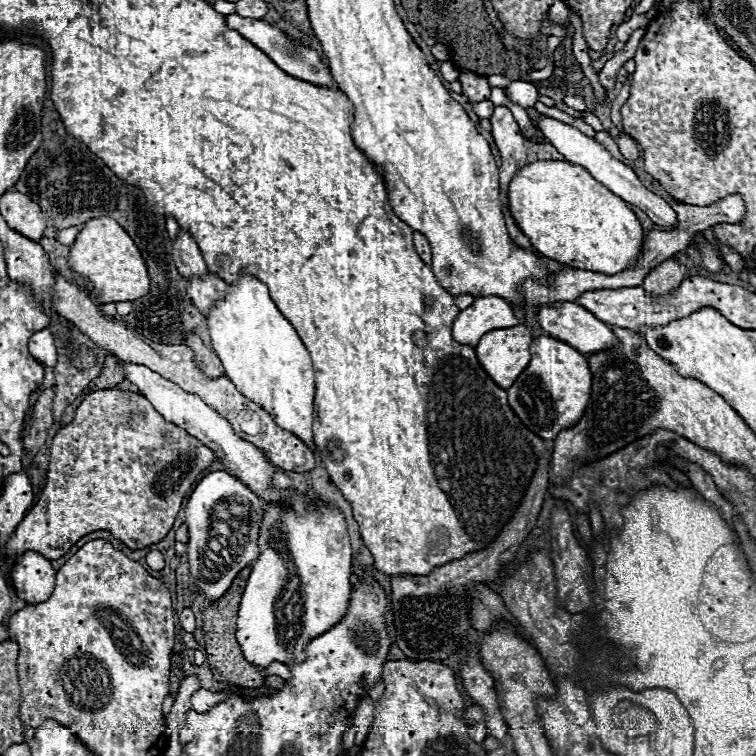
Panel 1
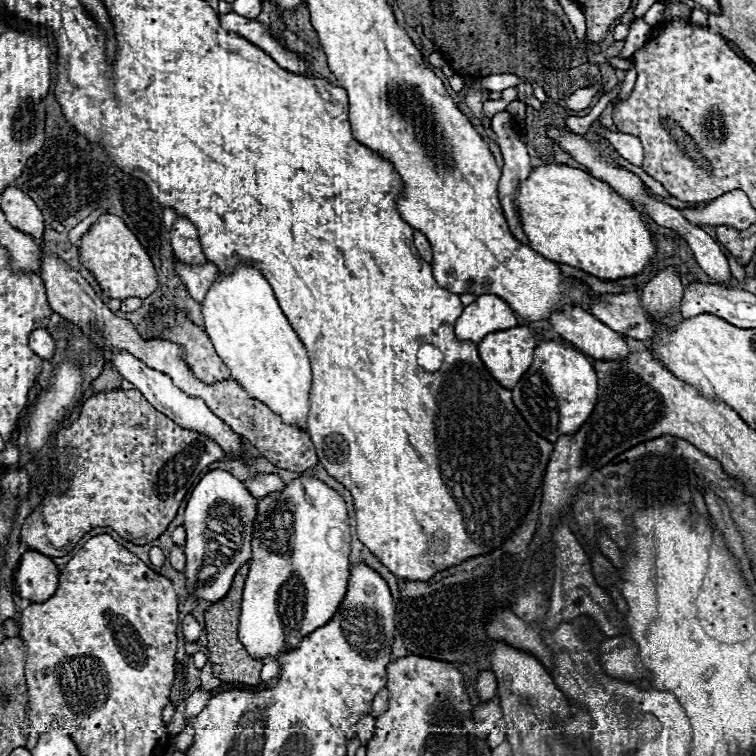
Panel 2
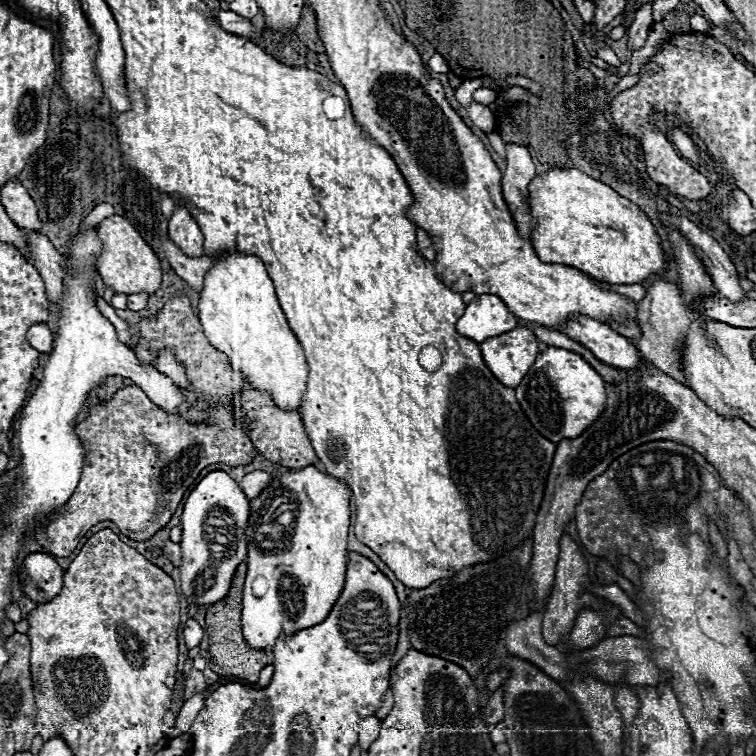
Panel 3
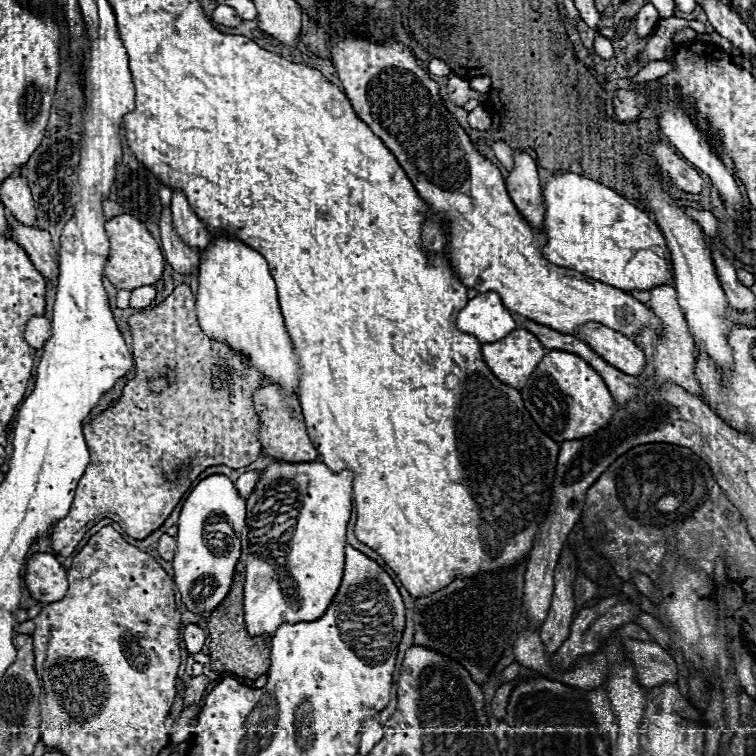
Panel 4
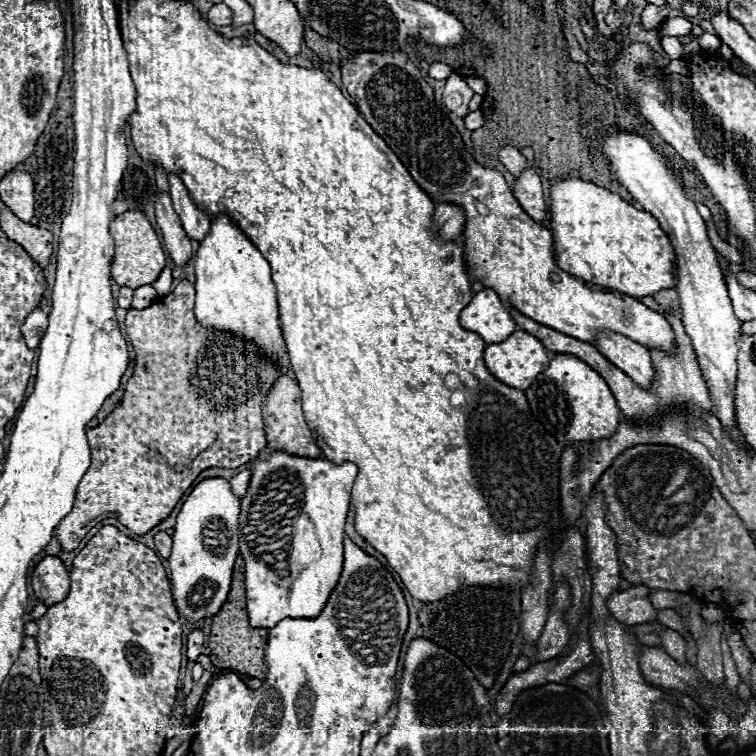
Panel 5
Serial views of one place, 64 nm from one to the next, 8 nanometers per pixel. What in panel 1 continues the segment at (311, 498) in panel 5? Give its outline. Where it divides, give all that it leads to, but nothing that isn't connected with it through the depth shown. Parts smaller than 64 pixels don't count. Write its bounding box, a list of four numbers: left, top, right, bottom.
[236,498,352,670]

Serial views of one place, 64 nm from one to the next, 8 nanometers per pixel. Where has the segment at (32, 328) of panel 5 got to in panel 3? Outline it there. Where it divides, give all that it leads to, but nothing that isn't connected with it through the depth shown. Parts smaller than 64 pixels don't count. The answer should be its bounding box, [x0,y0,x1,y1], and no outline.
[26,324,52,354]

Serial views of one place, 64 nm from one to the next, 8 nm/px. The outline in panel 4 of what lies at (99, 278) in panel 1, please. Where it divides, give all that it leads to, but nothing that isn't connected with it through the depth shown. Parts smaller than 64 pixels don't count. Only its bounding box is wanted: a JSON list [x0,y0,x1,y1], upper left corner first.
[104,214,164,290]

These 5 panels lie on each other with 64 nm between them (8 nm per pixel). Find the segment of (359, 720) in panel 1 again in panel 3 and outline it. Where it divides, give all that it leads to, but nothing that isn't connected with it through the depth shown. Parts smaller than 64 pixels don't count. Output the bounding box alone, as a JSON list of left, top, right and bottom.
[358,716,380,750]

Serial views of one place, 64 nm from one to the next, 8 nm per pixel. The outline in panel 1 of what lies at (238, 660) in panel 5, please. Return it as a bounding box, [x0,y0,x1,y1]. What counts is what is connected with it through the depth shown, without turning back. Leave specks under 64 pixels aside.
[202,566,262,688]

